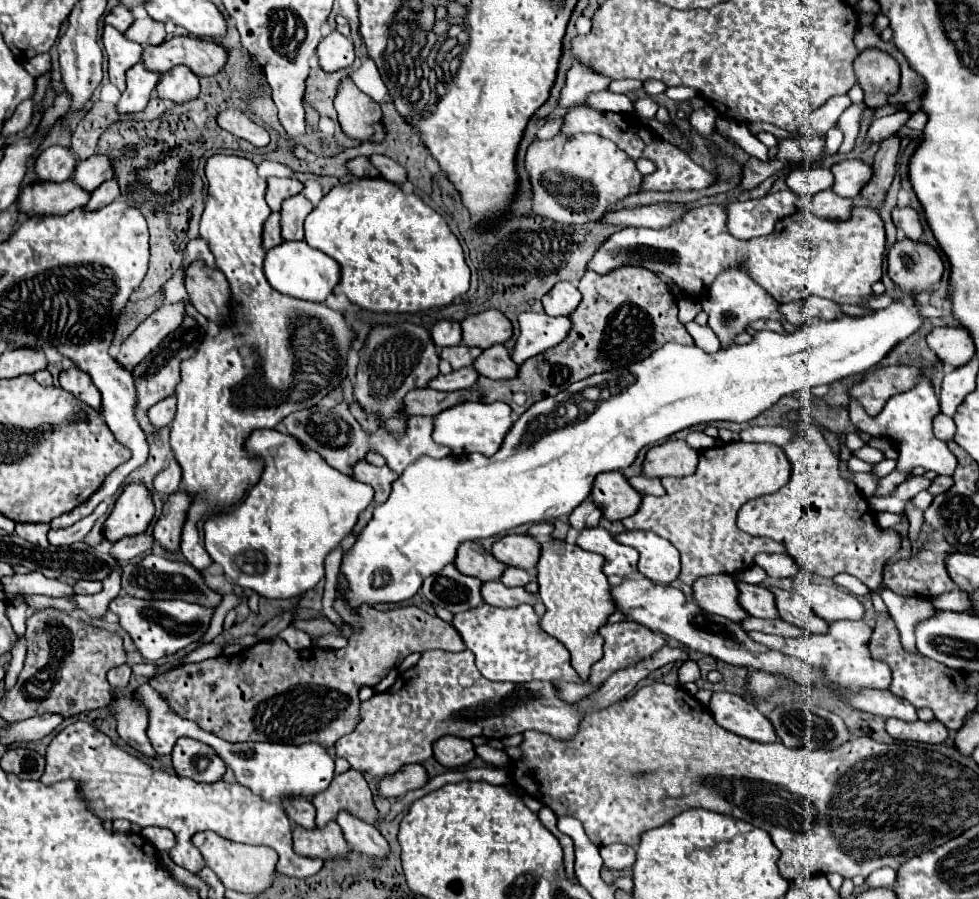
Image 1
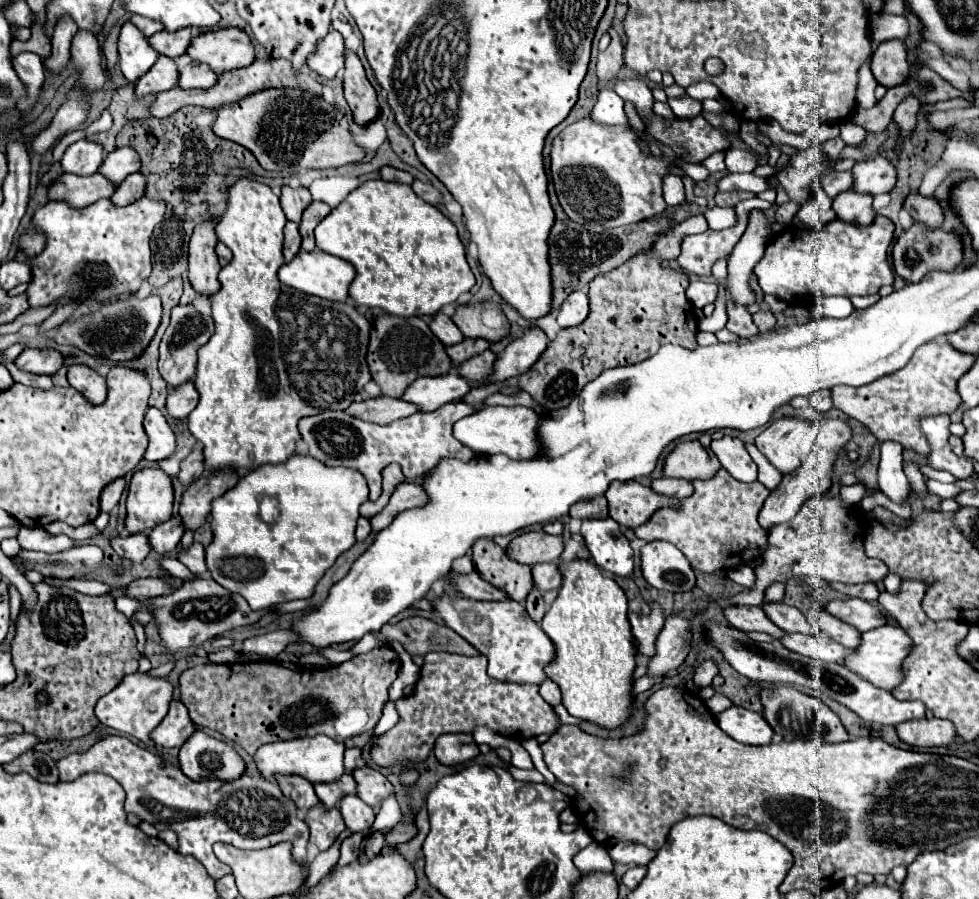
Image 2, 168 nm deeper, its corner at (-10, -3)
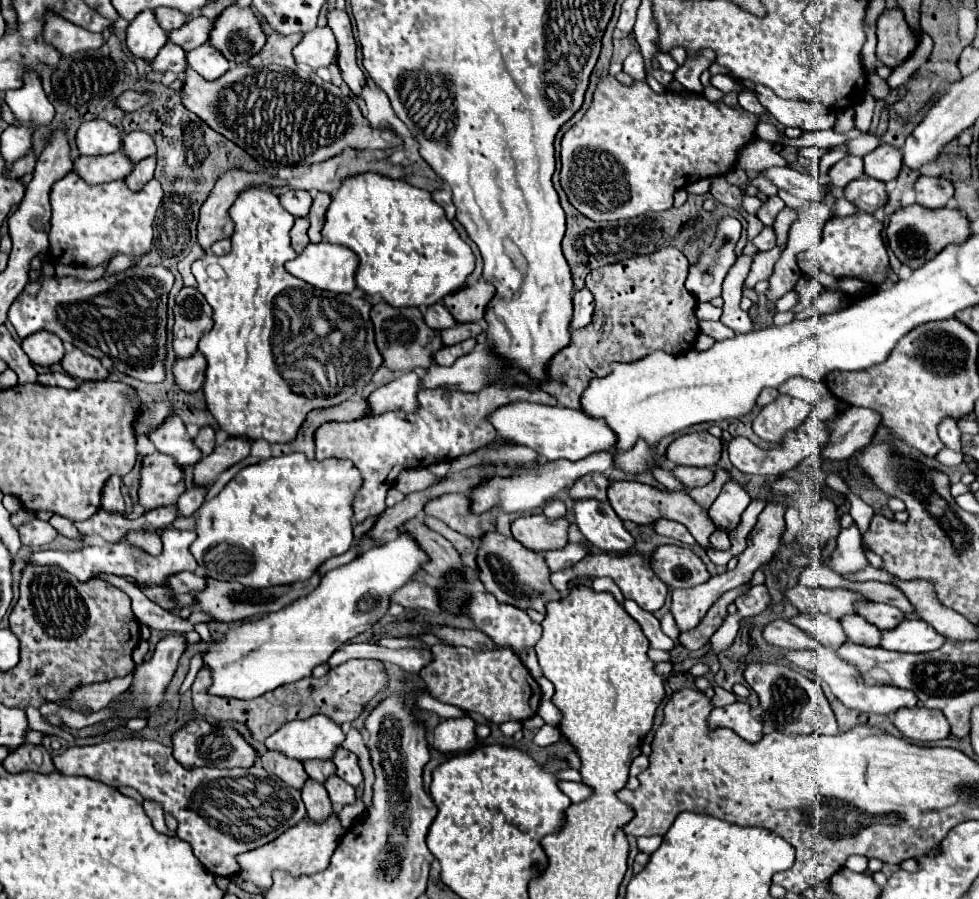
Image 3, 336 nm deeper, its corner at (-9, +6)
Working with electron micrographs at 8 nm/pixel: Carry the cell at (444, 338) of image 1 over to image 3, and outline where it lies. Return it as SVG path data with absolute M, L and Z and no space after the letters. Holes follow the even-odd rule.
M437 302L437 304L429 306L429 308L425 308L425 324L429 328L433 328L433 330L443 330L443 328L455 326L457 322L449 314L449 310L441 302Z

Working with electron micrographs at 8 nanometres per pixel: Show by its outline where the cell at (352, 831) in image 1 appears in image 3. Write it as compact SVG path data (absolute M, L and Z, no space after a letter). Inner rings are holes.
M329 776L323 786L327 788L333 806L347 806L355 802L355 788L345 780L339 780L339 776Z

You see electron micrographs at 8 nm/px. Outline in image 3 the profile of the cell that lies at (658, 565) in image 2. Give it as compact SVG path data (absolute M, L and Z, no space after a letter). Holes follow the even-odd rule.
M659 546L651 556L651 568L669 588L693 588L711 578L703 560L683 546Z

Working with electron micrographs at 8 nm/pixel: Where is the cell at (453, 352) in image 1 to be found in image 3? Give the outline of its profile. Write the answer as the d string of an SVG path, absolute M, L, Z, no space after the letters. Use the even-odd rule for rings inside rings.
M455 324L455 328L447 328L441 332L441 338L443 338L443 344L445 346L453 346L453 344L459 344L467 338L475 338L479 336L483 330L479 324Z

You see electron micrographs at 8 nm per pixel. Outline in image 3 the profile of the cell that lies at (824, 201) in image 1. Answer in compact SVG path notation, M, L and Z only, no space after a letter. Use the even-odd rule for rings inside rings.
M857 178L855 182L847 184L845 198L867 214L873 214L879 206L887 204L885 184L873 178Z

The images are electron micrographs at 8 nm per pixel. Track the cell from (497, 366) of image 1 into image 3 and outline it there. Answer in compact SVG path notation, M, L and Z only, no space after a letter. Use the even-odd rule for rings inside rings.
M469 338L469 340L463 340L463 342L459 342L459 344L455 344L455 346L443 346L443 348L437 350L431 358L435 360L435 364L449 366L449 364L453 364L457 358L461 358L463 354L471 352L473 346L475 346L475 340Z

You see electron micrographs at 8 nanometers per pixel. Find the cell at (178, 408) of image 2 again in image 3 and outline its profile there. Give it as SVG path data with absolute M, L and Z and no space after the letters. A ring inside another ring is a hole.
M195 352L193 356L175 362L173 376L179 388L183 388L185 392L195 392L203 386L205 370L207 370L205 356L201 352Z

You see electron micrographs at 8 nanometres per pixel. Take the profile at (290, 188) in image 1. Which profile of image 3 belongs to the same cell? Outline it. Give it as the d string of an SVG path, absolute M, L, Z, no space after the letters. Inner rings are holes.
M285 188L281 194L279 194L279 200L283 204L283 208L293 214L295 218L297 216L307 216L309 214L309 208L311 208L311 194L305 192L305 190L291 190L291 188Z

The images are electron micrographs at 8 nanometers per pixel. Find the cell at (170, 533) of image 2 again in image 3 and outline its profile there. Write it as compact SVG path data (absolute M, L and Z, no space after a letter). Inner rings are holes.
M193 486L191 490L187 490L179 502L177 502L177 508L179 508L179 516L191 516L195 514L195 508L199 508L199 504L203 504L205 500L205 494L207 494L209 486Z

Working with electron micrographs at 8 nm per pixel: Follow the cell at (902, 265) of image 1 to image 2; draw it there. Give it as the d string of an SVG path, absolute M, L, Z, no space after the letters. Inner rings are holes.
M914 223L908 231L904 231L892 249L894 271L906 283L918 283L930 271L954 271L960 261L962 261L962 241L956 233L944 229L928 229L920 223Z

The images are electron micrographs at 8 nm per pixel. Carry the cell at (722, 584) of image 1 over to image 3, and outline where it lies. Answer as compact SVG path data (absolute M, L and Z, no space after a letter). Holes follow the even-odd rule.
M773 620L769 626L765 626L763 636L769 644L783 650L807 650L817 646L815 638L811 638L807 632L787 620Z

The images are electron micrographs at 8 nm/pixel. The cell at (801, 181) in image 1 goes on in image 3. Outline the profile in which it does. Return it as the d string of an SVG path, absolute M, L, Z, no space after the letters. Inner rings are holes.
M845 156L829 170L831 184L837 188L845 188L851 180L861 178L863 174L865 172L863 172L863 158L861 156Z

